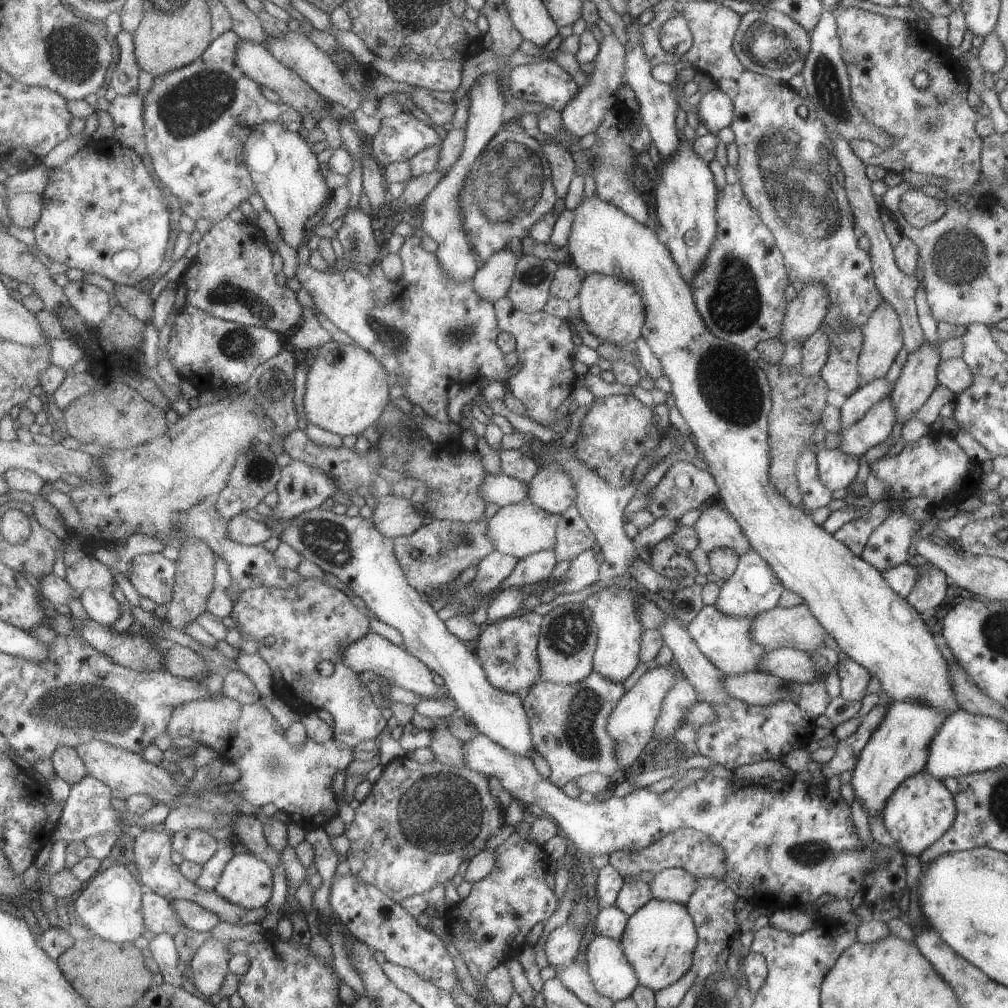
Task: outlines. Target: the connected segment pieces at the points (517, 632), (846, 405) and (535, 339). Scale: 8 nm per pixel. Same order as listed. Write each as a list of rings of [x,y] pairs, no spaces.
[[[531,611],[527,615],[494,621],[482,631],[475,652],[480,657],[493,686],[508,693],[518,694],[520,690],[529,689],[542,680],[538,648],[543,621],[544,616]]]
[[[887,378],[873,379],[861,385],[854,393],[846,396],[845,401],[838,408],[840,412],[840,430],[849,428],[854,422],[861,420],[867,409],[880,398],[889,394],[893,384]]]
[[[508,296],[500,298],[495,306],[502,330],[510,332],[517,339],[517,354],[522,364],[520,370],[507,382],[510,392],[527,408],[525,417],[553,427],[563,436],[567,430],[569,417],[564,416],[557,420],[557,408],[572,396],[579,378],[573,370],[577,346],[573,342],[569,320],[557,318],[545,310],[534,313],[523,312]]]

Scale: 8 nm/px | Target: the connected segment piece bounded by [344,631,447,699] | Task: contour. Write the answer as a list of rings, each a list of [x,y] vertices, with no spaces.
[[[372,631],[363,639],[356,640],[356,643],[344,648],[344,663],[358,673],[371,670],[385,681],[392,680],[395,685],[425,698],[447,697],[447,694],[440,693],[440,686],[433,680],[435,674],[419,657],[413,656],[407,649],[401,650],[387,638]]]

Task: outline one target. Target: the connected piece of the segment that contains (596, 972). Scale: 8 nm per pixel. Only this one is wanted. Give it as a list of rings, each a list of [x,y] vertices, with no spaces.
[[[595,934],[586,949],[585,969],[595,990],[613,1002],[627,999],[639,984],[620,941]]]

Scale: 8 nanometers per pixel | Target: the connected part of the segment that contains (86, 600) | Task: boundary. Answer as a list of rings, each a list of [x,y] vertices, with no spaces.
[[[85,589],[80,600],[89,618],[102,625],[114,625],[121,616],[121,603],[105,589]]]

